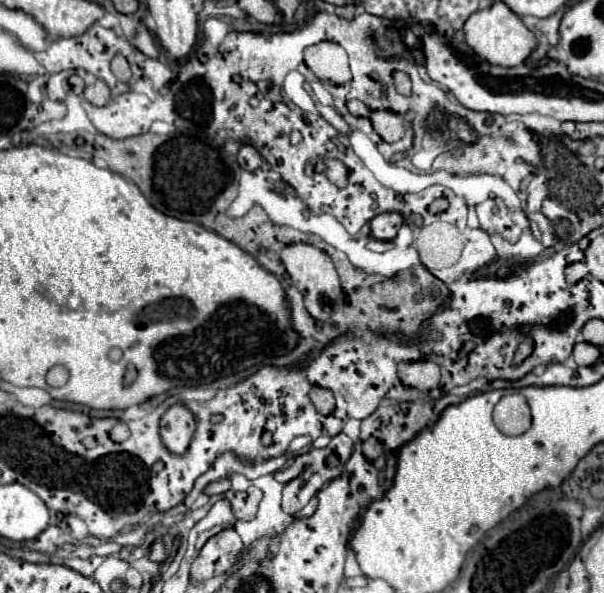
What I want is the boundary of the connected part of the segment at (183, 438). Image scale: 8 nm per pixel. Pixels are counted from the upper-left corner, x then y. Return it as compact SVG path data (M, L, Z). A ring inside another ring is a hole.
M183 404L171 406L161 418L161 438L169 452L183 454L195 432L195 418Z

